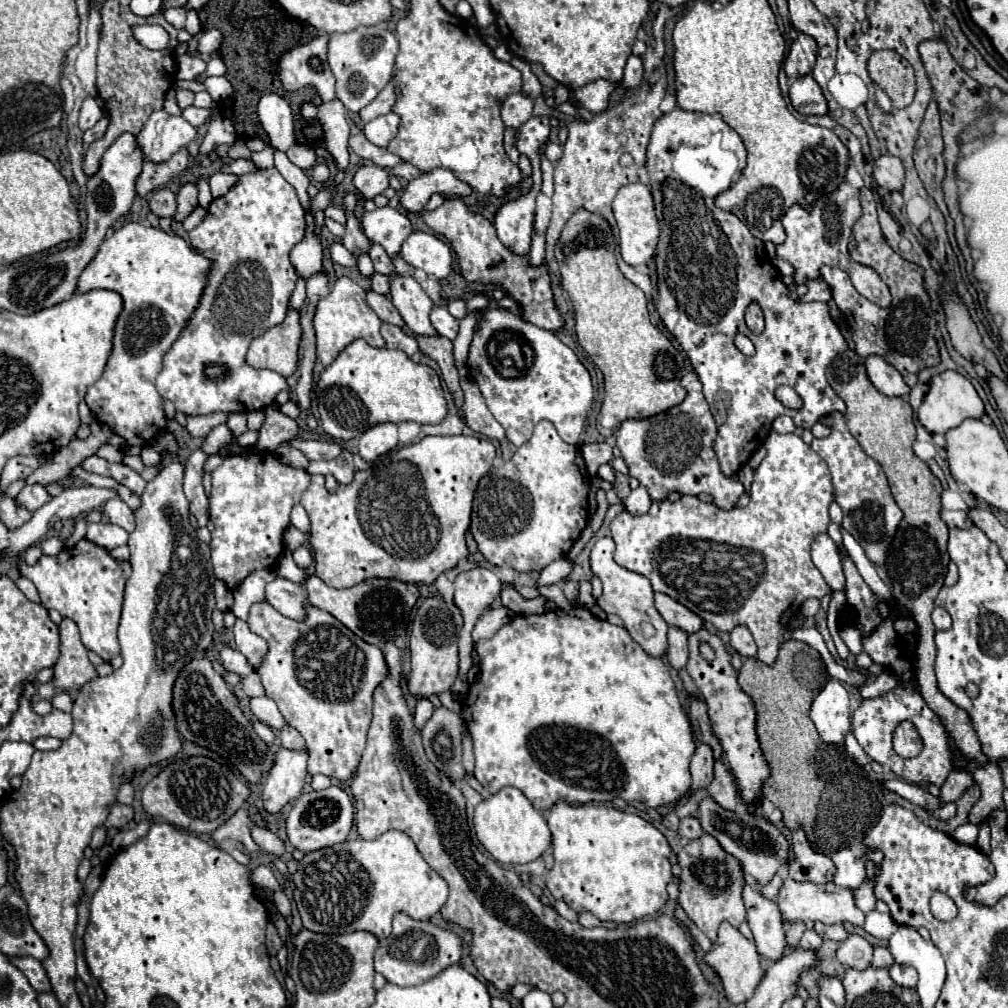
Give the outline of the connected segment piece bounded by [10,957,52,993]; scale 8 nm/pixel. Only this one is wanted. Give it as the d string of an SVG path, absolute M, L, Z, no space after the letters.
M14 957L14 959L10 959L10 963L16 965L26 975L26 979L30 981L30 985L38 993L52 991L48 975L46 975L46 971L44 971L44 967L42 967L42 963L38 959L34 959L34 957Z

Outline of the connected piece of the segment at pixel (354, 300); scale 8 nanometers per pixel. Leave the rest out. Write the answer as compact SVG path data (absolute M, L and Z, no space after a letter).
M342 277L334 283L330 293L318 301L314 311L314 331L318 339L318 359L322 365L330 365L338 353L350 345L354 339L364 339L372 347L384 347L384 339L380 335L382 321L372 313L372 307L366 301L366 291L348 277Z

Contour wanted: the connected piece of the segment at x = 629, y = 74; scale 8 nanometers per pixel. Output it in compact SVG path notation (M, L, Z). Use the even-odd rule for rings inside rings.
M630 57L626 67L624 67L624 77L620 81L622 89L638 89L640 81L642 81L642 59L640 57Z

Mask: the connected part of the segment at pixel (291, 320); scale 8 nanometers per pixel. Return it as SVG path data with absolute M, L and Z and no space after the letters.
M288 311L286 319L268 329L262 337L254 339L248 349L248 365L254 369L270 369L282 377L290 377L296 371L296 353L300 343L298 311Z

